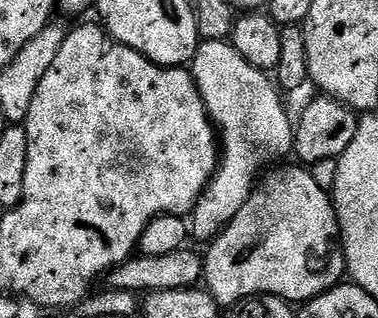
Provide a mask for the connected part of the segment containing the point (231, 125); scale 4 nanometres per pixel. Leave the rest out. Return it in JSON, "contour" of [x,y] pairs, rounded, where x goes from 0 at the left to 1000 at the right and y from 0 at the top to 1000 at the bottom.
{"contour":[[[595,126],[526,135],[508,192],[508,236],[582,431],[577,531],[508,670],[511,752],[516,742],[553,761],[635,673],[635,648],[656,635],[696,544],[775,481],[780,393],[746,330],[751,302],[728,255],[659,201],[616,138]]]}

